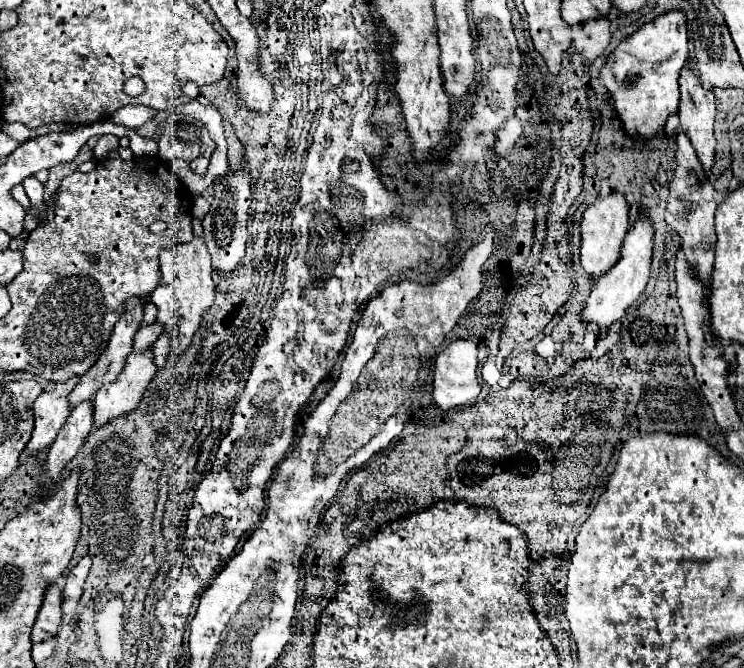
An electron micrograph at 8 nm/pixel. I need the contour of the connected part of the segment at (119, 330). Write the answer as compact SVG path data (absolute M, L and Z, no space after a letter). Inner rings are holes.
M130 297L130 299L126 301L124 315L122 315L122 317L120 317L120 321L114 325L114 329L112 329L112 335L110 335L110 341L108 341L108 345L106 345L104 353L98 357L96 365L94 365L92 369L88 369L88 373L84 373L84 377L80 377L78 385L76 385L76 387L74 387L74 391L70 393L70 397L68 397L68 399L70 399L70 407L78 405L80 401L94 399L96 391L98 391L98 389L100 389L104 383L110 383L110 381L114 381L114 379L116 379L116 375L122 371L122 367L124 367L124 359L126 359L126 355L132 351L134 335L136 335L136 331L138 331L140 323L142 323L144 303L146 303L146 299L144 299L144 297Z

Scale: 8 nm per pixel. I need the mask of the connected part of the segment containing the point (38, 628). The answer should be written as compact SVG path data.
M56 583L48 585L44 593L44 601L40 607L40 613L36 617L34 629L32 629L32 641L44 641L52 635L56 635L58 625L60 625L60 603L62 603L62 591Z

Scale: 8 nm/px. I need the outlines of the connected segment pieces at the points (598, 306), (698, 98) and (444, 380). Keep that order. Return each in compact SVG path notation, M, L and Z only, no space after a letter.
M638 215L634 227L626 233L622 251L620 251L620 261L610 269L610 273L604 273L594 287L592 293L586 301L586 307L582 311L582 321L586 323L596 323L600 329L610 327L614 321L618 321L626 309L644 293L648 277L650 277L650 261L652 261L652 247L654 247L654 227L652 221L646 215Z
M690 65L680 73L680 129L688 133L704 171L714 163L714 91L704 89Z
M457 339L452 341L442 353L438 353L434 361L434 377L432 377L432 387L434 387L434 403L448 411L460 411L462 405L472 405L478 399L486 399L492 391L494 385L502 383L504 387L504 377L512 375L510 371L514 369L514 359L510 359L510 369L506 369L506 351L504 351L504 367L496 367L496 363L488 361L486 355L478 349L478 343L471 339Z

